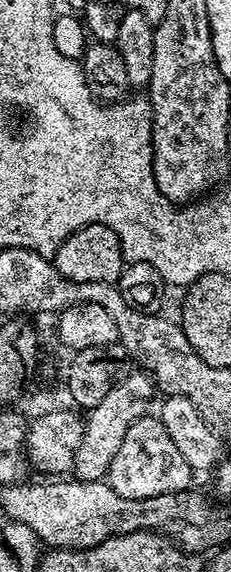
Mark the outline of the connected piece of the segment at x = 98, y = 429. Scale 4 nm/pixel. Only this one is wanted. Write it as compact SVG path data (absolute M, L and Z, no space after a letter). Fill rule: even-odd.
M138 371L134 377L118 380L111 391L103 398L101 405L88 410L84 418L84 433L77 448L72 450L72 476L77 476L81 481L97 481L108 478L111 459L115 457L115 451L119 449L119 443L123 441L123 435L127 427L135 419L148 417L154 412L153 393L155 385L144 372Z

